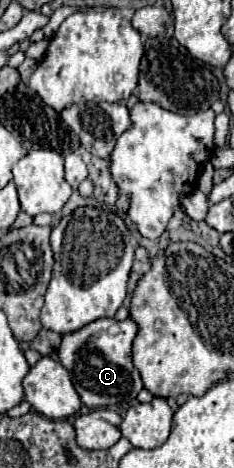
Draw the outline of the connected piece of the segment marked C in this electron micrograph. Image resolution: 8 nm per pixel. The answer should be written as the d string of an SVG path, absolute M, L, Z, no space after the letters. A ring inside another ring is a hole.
M97 319L75 333L63 335L59 347L59 359L67 367L73 387L81 397L81 403L89 409L109 407L119 409L133 399L143 389L141 375L131 363L131 345L137 335L137 325L131 319L115 321L115 319Z

